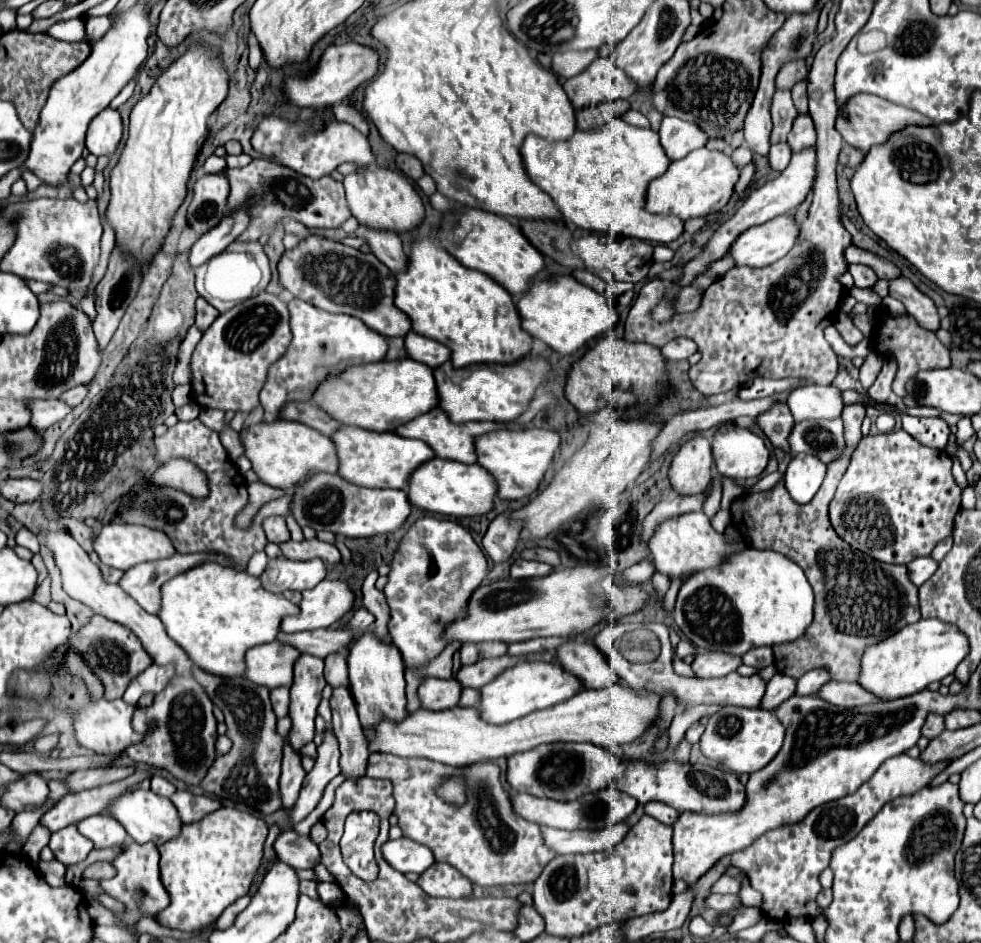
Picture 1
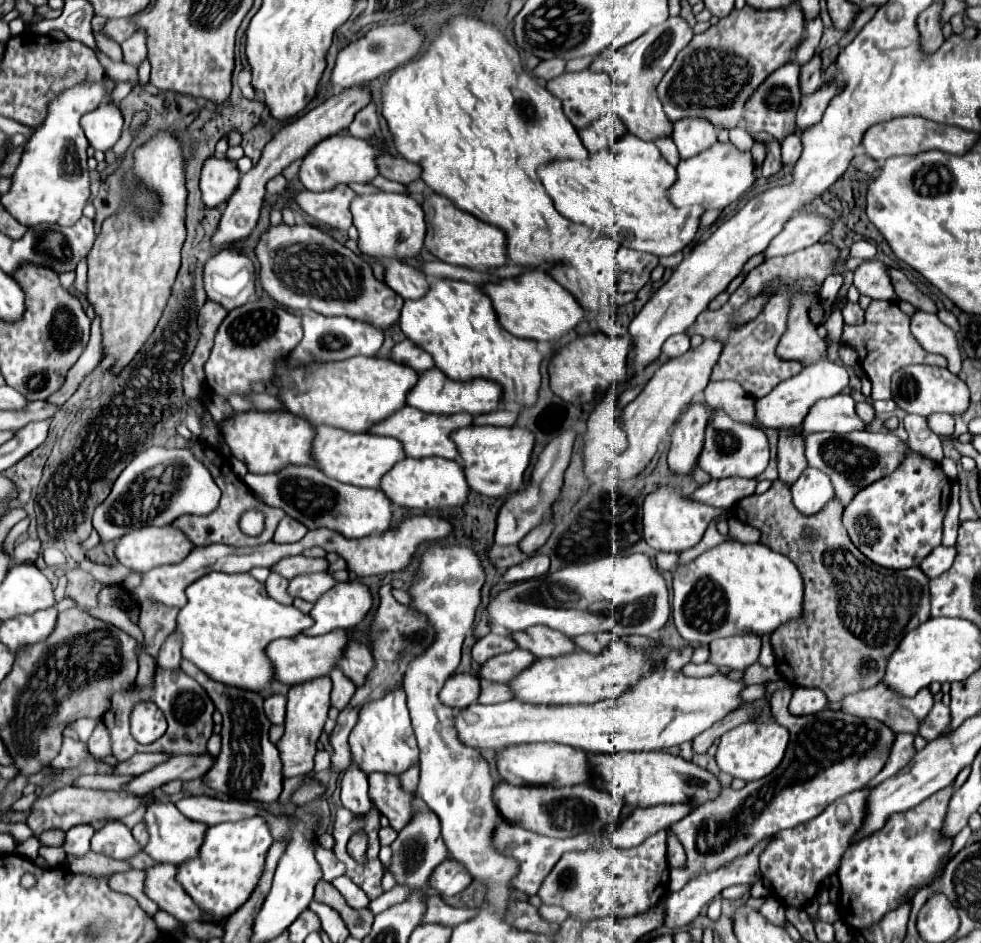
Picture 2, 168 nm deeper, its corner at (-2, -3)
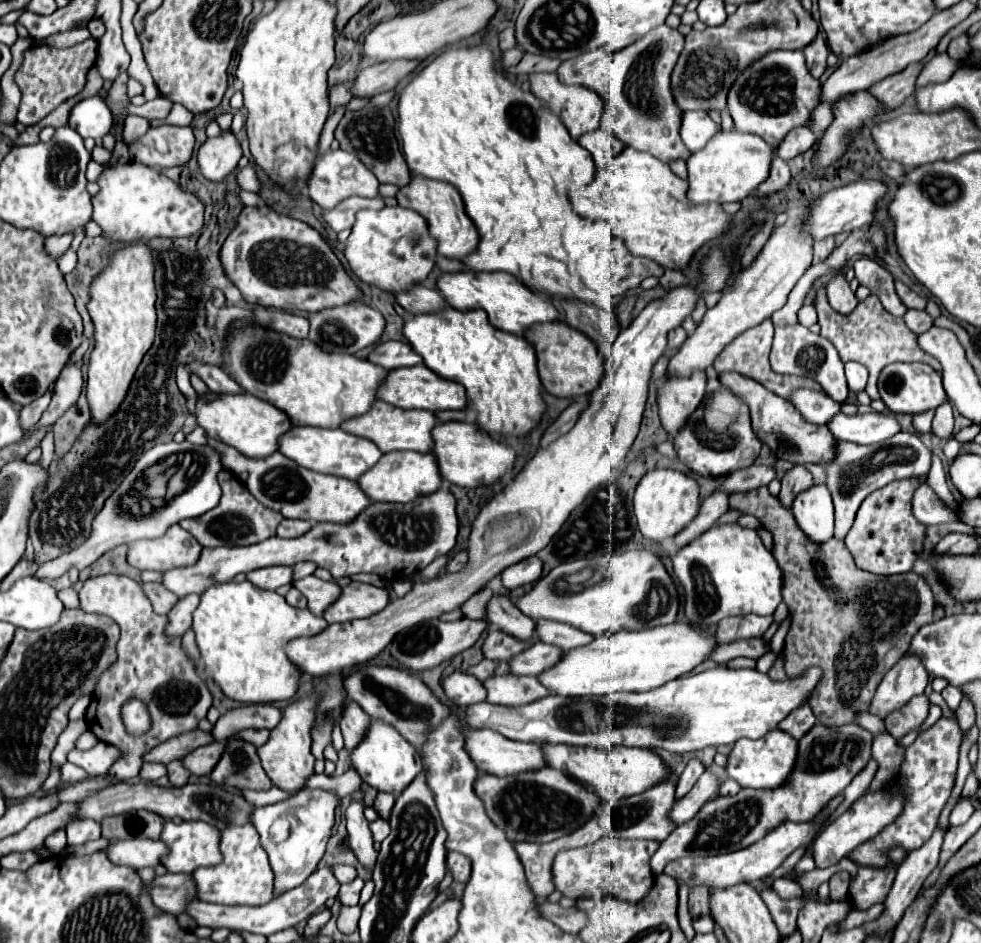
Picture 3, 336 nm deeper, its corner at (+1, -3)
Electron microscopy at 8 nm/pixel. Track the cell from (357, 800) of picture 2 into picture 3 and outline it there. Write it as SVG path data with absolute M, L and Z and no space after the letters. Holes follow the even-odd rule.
M352 800L350 806L346 808L346 830L350 836L350 848L356 854L356 858L366 866L366 868L374 868L376 862L376 850L372 848L374 840L372 840L372 832L368 828L368 820L364 816L364 806L358 800Z

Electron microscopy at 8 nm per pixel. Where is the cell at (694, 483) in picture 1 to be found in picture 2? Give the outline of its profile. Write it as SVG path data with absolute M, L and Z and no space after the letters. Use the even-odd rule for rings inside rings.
M691 402L679 416L671 430L669 466L677 474L691 474L695 460L703 448L703 428L707 426L709 412L701 402Z

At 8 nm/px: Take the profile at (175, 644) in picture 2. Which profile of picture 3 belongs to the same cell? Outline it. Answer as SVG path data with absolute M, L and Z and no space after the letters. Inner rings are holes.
M190 594L184 596L182 600L178 600L178 604L168 612L168 624L166 624L166 636L168 638L182 638L184 632L190 628L192 624L192 612L196 610L200 596L198 594Z

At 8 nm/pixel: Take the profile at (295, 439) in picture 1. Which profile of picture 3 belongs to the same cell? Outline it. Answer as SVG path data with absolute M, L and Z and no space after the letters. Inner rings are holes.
M234 394L234 396L200 396L194 410L198 424L206 430L208 436L220 440L248 458L264 458L278 450L278 440L284 432L292 428L292 420L276 406L252 396L252 394Z

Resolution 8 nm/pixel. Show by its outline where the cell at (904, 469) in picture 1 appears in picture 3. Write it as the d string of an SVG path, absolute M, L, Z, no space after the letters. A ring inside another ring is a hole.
M920 478L896 480L872 492L872 496L868 496L858 508L856 520L846 536L846 546L854 556L858 568L882 576L912 570L912 566L924 552L926 540L926 526L920 524L912 514L912 496L920 484Z

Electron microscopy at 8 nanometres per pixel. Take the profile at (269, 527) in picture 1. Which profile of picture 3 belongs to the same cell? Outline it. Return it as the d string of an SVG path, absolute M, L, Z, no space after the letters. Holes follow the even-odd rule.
M282 520L276 530L276 536L298 538L298 536L306 534L310 528L312 528L312 522L306 522L306 520Z

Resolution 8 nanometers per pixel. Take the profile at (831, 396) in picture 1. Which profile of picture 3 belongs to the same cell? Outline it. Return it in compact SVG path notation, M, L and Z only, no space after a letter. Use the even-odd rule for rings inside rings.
M838 412L826 426L830 428L832 436L836 436L836 440L848 440L856 444L876 444L894 436L900 430L898 422L892 416L878 412L854 416Z

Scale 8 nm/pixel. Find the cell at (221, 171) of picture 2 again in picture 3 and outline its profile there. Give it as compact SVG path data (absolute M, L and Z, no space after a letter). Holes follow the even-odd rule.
M222 132L218 138L208 138L198 150L198 168L208 182L222 184L234 172L242 158L240 144L232 132Z

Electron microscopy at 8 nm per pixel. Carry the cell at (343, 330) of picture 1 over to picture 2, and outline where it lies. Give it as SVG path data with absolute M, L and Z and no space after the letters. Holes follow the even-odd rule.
M303 310L303 330L305 336L303 340L297 344L297 348L291 352L291 364L299 364L299 362L313 362L313 360L345 360L351 356L375 356L377 350L383 344L383 332L379 332L379 328L361 322L361 320L353 320L347 316L323 316L323 314L315 314L313 310Z

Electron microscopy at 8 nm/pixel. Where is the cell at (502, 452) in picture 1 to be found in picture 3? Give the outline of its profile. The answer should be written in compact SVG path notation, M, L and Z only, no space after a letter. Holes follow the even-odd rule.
M440 422L432 430L434 436L434 456L438 460L440 472L444 480L462 488L478 488L478 486L492 486L500 482L516 464L518 452L506 444L490 436L488 432L480 430L476 424L468 422Z

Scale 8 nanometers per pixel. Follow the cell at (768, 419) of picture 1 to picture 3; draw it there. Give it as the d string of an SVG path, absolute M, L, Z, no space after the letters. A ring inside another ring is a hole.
M794 466L792 470L788 470L782 478L782 490L778 494L780 502L790 508L792 506L792 500L798 492L802 492L804 488L810 488L812 486L812 474L804 468L804 466Z

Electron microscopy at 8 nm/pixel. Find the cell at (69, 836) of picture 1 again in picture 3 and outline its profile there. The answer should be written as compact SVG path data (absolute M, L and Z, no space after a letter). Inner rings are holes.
M76 820L74 824L66 826L68 832L68 846L78 846L88 840L100 838L100 824L94 820Z

